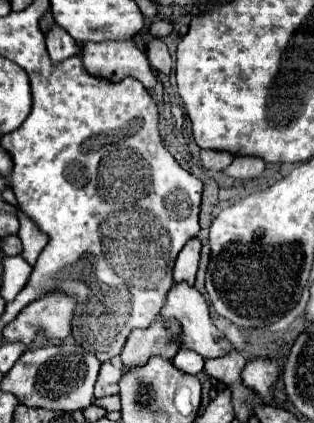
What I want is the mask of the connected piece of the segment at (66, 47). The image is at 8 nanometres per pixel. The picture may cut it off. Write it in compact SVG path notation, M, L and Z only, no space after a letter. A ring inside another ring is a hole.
M50 21L46 31L46 47L54 63L68 59L82 49L82 45L76 45L76 41L72 41L72 37L68 37L68 33L64 33L64 29L60 29L60 25L56 25L54 21Z

